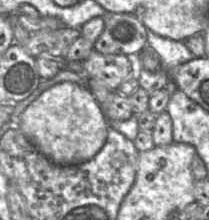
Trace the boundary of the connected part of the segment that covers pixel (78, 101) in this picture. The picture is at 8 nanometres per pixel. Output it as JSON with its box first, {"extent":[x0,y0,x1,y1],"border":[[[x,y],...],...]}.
{"extent":[18,81,107,166],"border":[[[65,81],[44,91],[22,113],[18,126],[21,132],[52,163],[72,166],[92,159],[104,146],[107,118],[95,97],[86,87]]]}

